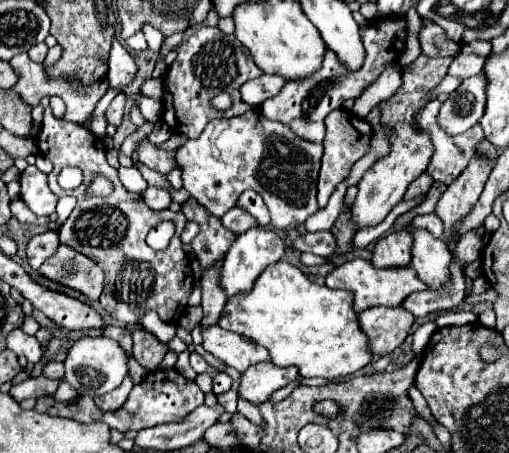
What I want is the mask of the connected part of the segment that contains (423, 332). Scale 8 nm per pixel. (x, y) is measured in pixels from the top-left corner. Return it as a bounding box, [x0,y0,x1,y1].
[412,322,438,356]

